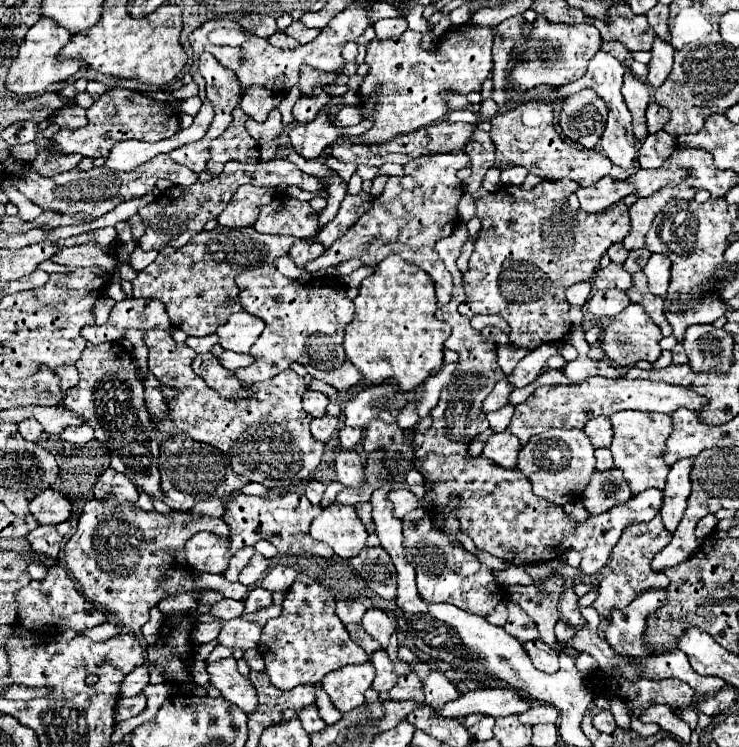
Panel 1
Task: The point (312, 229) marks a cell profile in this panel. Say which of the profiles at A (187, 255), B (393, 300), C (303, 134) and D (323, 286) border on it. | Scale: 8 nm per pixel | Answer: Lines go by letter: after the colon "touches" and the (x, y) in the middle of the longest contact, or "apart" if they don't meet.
A: touches (274, 234)
B: apart
C: apart
D: apart

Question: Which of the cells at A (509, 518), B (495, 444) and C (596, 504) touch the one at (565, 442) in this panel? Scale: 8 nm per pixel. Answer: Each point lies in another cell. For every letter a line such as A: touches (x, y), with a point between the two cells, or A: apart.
A: touches (534, 492)
B: touches (517, 456)
C: touches (587, 485)

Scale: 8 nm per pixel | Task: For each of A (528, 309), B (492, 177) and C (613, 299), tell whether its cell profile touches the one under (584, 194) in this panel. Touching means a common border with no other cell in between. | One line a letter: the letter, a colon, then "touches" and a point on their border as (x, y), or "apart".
A: touches (599, 211)
B: apart
C: apart

